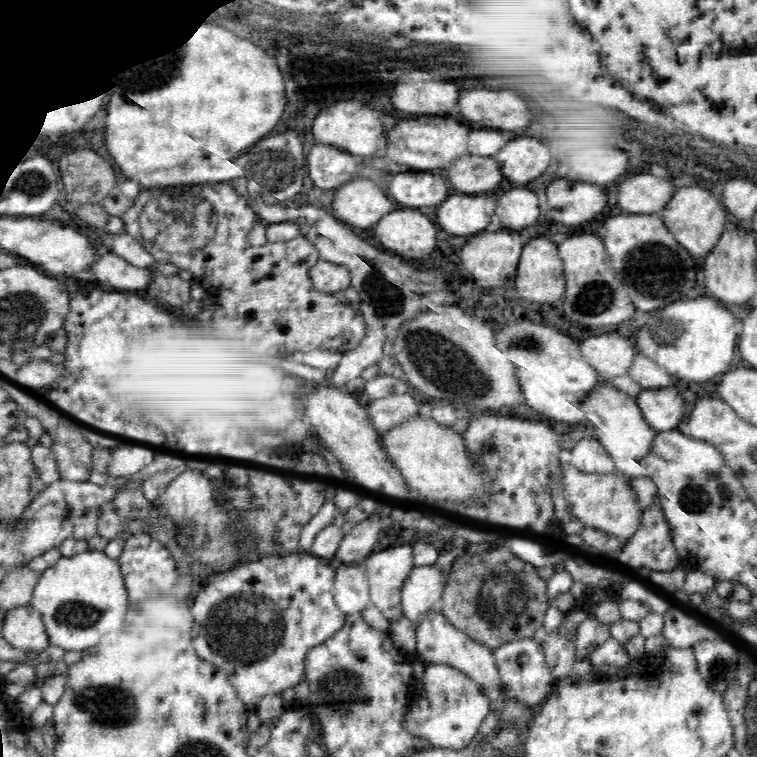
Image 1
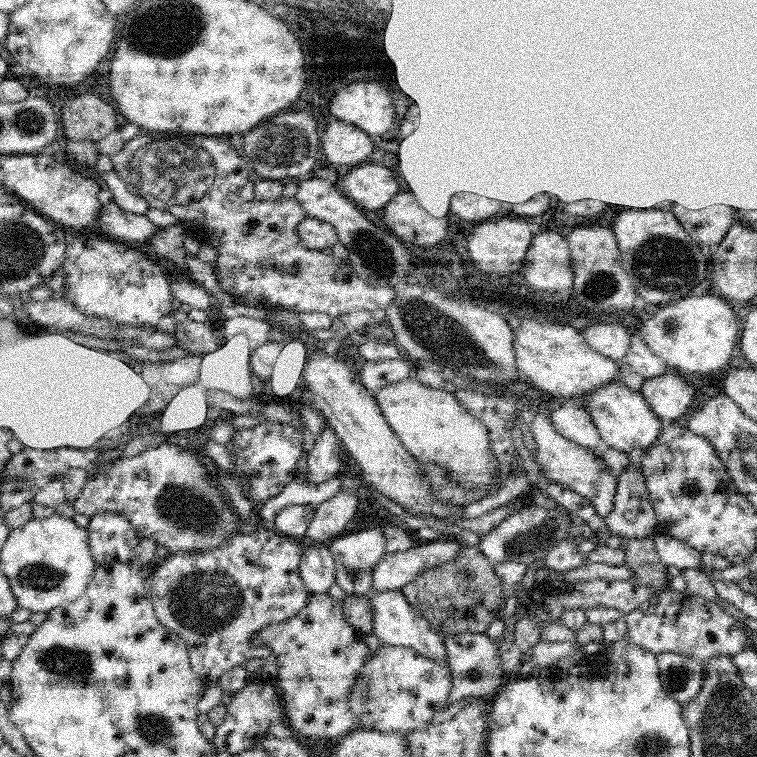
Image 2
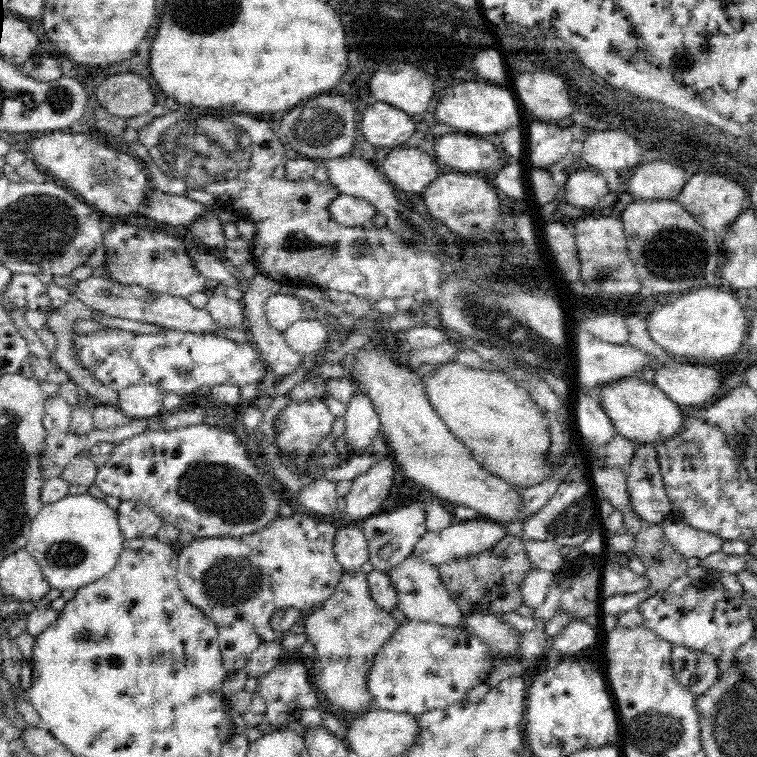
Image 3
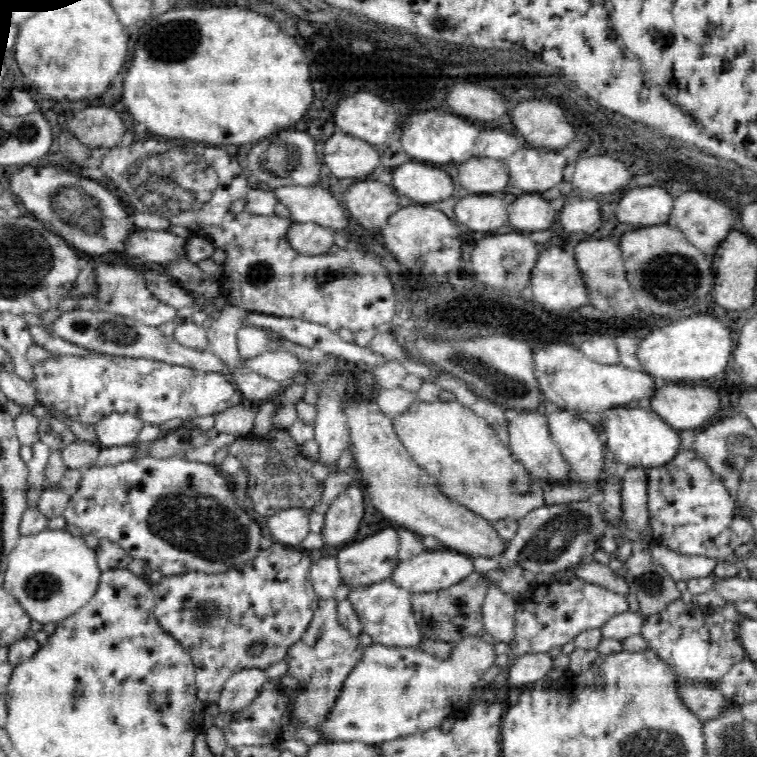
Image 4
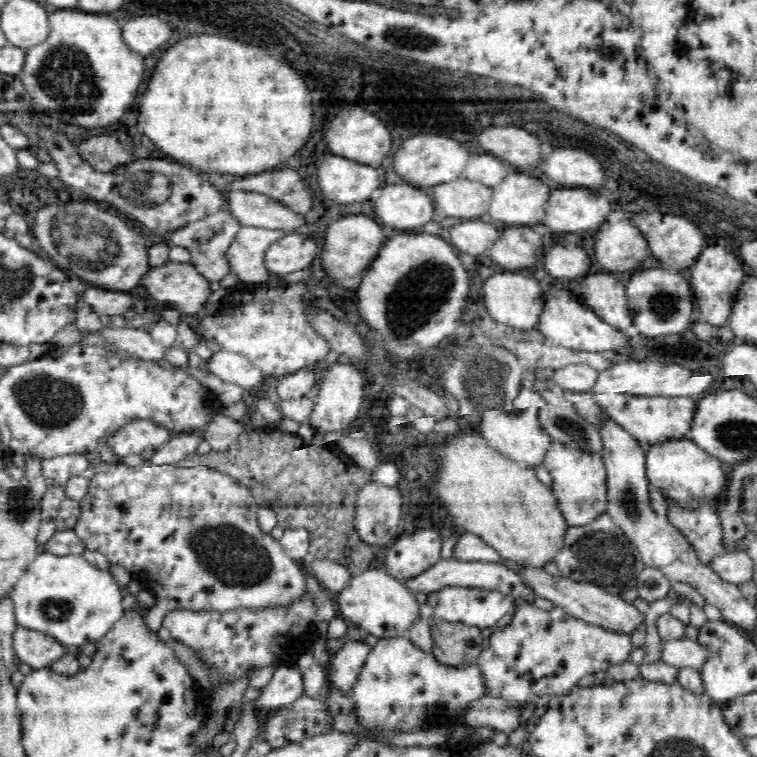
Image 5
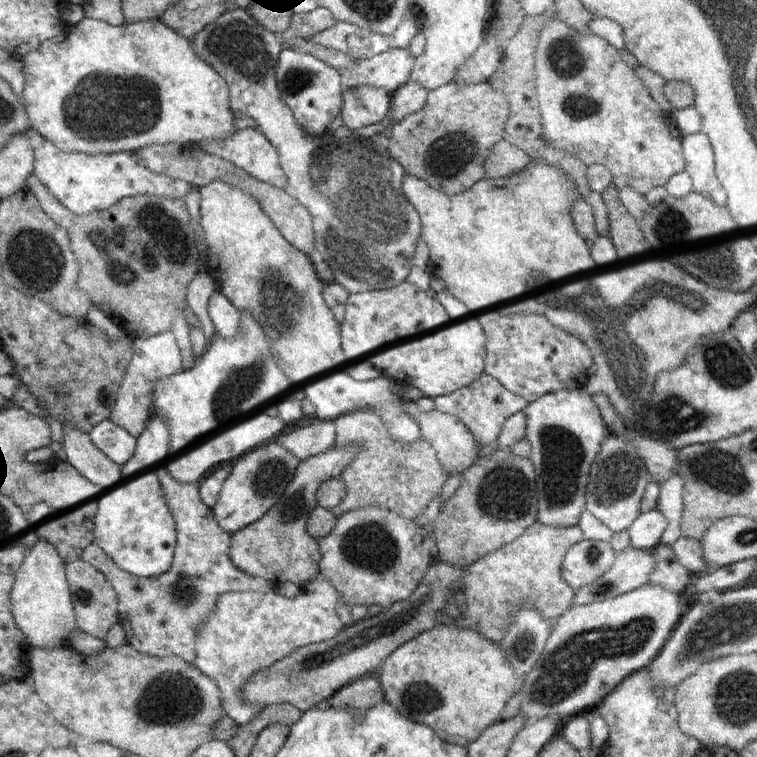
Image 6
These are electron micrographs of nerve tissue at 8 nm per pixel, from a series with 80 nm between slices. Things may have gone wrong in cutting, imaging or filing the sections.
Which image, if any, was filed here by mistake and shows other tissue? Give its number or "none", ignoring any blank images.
6

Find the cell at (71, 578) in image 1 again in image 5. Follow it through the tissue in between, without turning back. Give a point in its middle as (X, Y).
(63, 596)

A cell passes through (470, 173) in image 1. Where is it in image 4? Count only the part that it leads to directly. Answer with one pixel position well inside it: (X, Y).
(481, 175)

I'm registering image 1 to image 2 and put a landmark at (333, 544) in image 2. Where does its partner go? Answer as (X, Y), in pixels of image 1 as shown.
(370, 566)

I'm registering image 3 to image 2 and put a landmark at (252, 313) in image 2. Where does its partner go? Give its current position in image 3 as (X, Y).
(285, 287)

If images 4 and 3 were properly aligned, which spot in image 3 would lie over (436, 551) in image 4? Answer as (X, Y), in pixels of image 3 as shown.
(470, 526)

